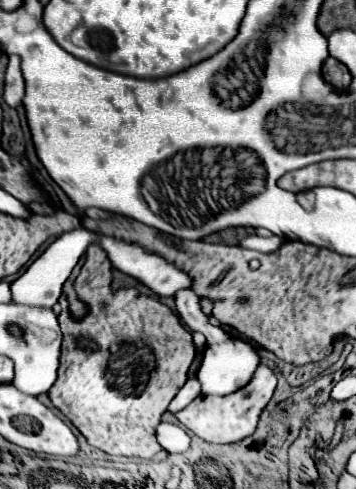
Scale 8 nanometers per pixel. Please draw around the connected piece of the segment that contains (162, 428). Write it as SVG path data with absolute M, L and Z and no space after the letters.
M161 423L157 427L157 441L161 443L161 447L169 453L183 453L189 449L191 437L187 435L185 429L181 429L179 425L173 423Z

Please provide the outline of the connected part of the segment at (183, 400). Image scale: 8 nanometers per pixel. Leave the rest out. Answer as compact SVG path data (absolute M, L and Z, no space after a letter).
M189 377L189 379L185 381L185 385L179 389L179 393L175 395L175 399L171 401L169 411L171 411L171 413L181 411L181 409L187 407L199 393L201 393L201 385L199 385L199 381L197 381L195 377Z

